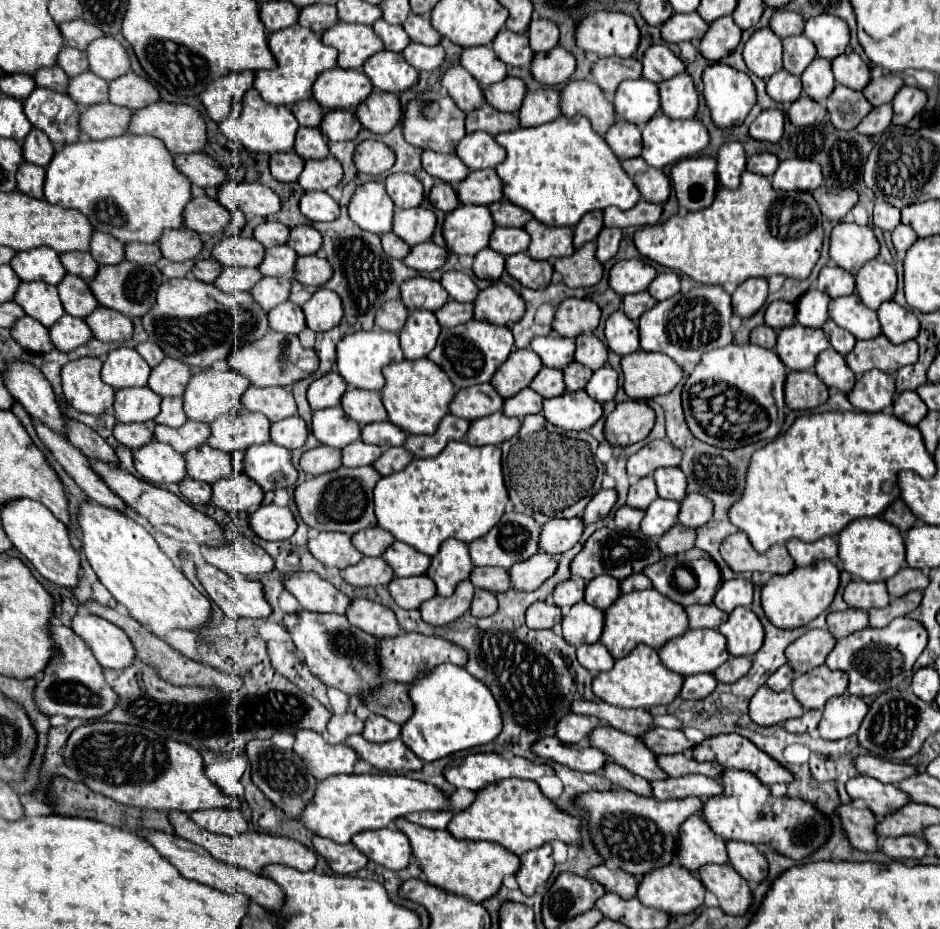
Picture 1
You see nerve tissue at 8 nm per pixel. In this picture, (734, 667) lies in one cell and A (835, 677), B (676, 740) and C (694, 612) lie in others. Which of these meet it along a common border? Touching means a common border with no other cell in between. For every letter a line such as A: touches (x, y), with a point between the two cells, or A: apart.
A: apart
B: apart
C: apart

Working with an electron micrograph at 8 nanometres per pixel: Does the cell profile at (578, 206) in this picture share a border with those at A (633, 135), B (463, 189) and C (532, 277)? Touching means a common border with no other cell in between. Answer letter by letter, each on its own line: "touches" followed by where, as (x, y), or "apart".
A: touches (610, 149)
B: touches (500, 181)
C: apart

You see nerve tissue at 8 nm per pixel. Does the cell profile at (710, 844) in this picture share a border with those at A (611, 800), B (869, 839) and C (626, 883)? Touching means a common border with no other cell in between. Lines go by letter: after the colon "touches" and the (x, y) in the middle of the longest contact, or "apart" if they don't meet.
A: touches (678, 833)
B: apart
C: apart

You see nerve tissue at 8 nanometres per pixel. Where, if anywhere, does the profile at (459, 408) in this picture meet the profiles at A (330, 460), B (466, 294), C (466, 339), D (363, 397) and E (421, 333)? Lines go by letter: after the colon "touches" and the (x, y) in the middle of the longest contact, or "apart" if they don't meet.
A: apart
B: apart
C: touches (472, 385)
D: apart
E: apart

